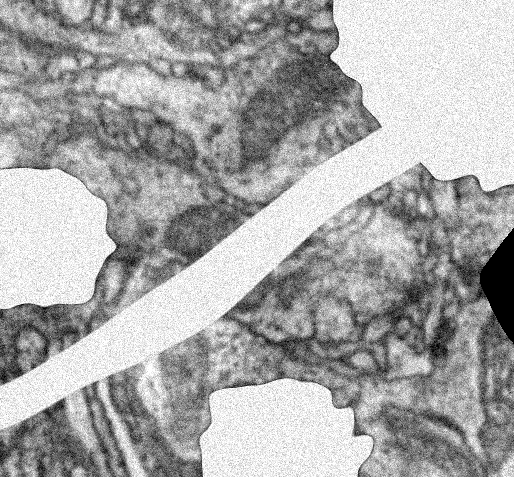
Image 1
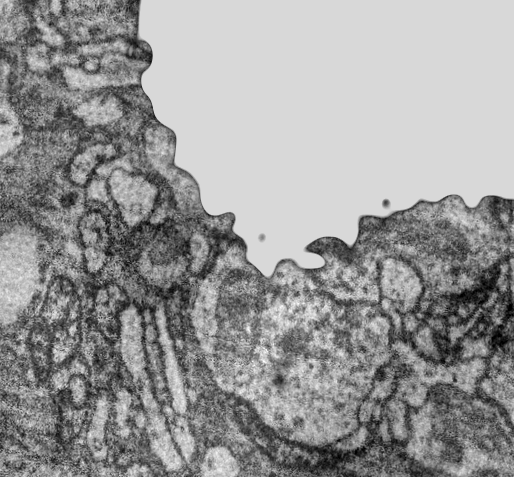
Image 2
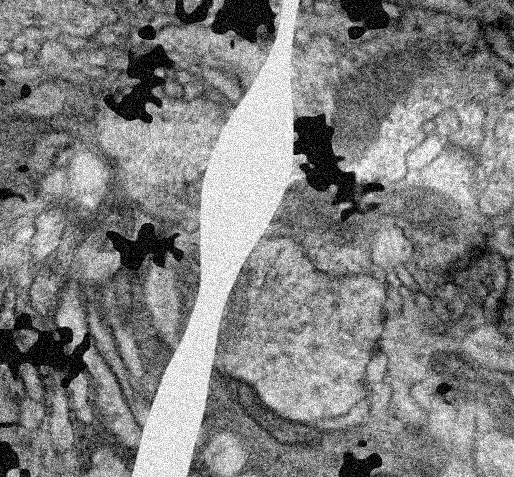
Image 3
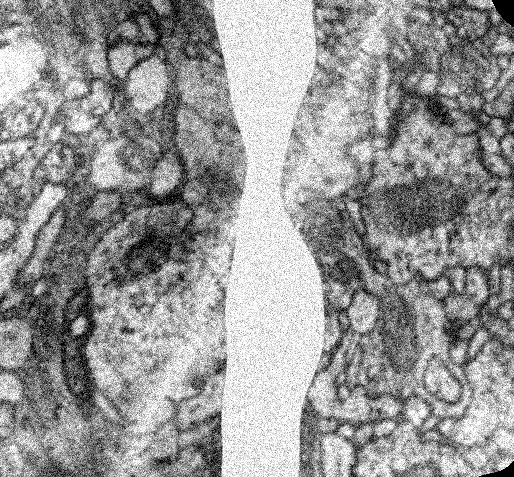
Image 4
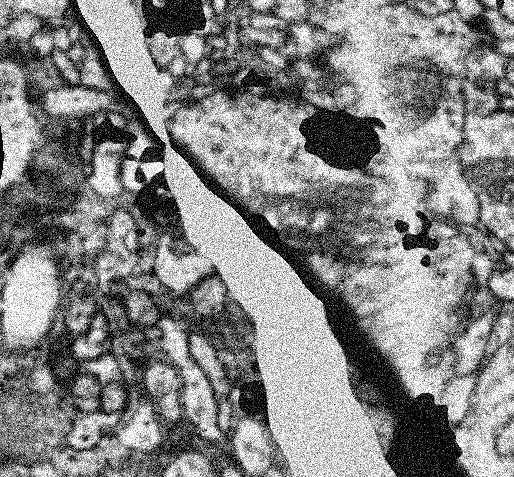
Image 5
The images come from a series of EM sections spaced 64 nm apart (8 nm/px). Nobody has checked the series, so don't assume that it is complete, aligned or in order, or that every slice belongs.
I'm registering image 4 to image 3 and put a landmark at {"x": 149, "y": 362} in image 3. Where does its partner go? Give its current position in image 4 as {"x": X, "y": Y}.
{"x": 62, "y": 269}

